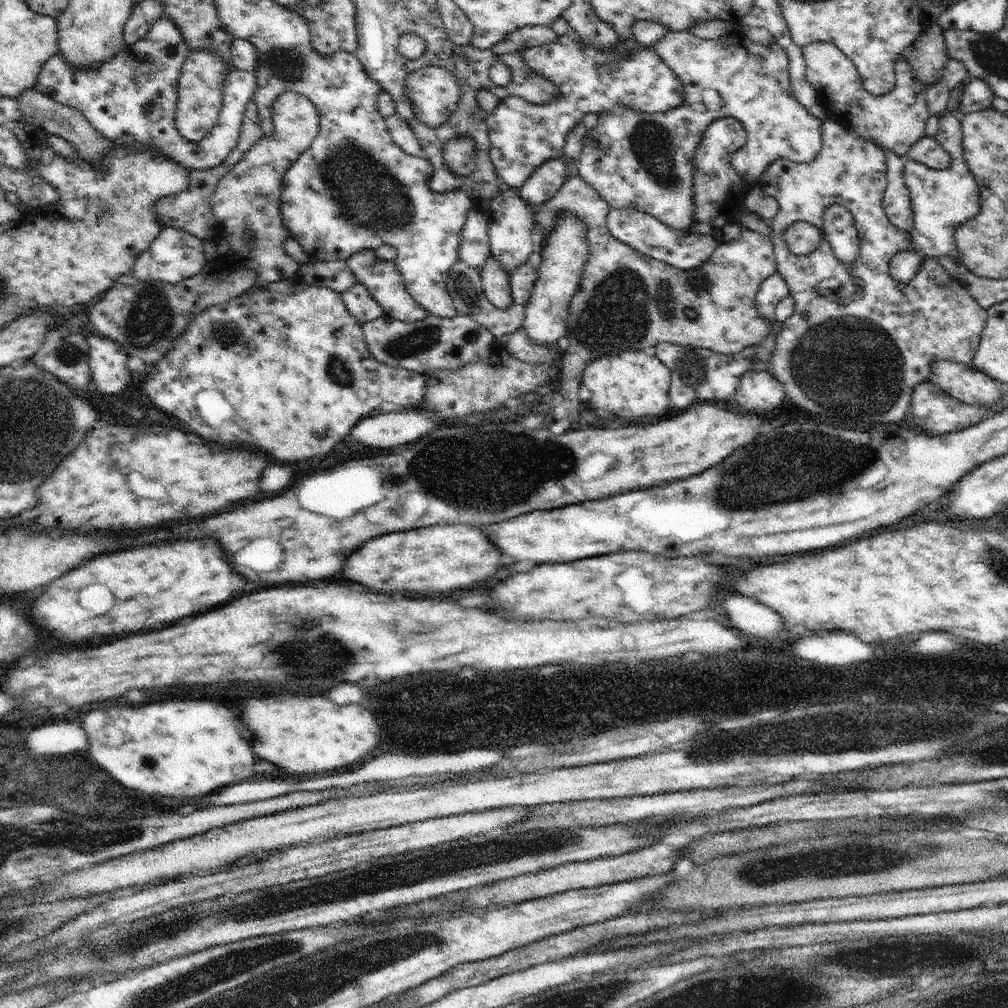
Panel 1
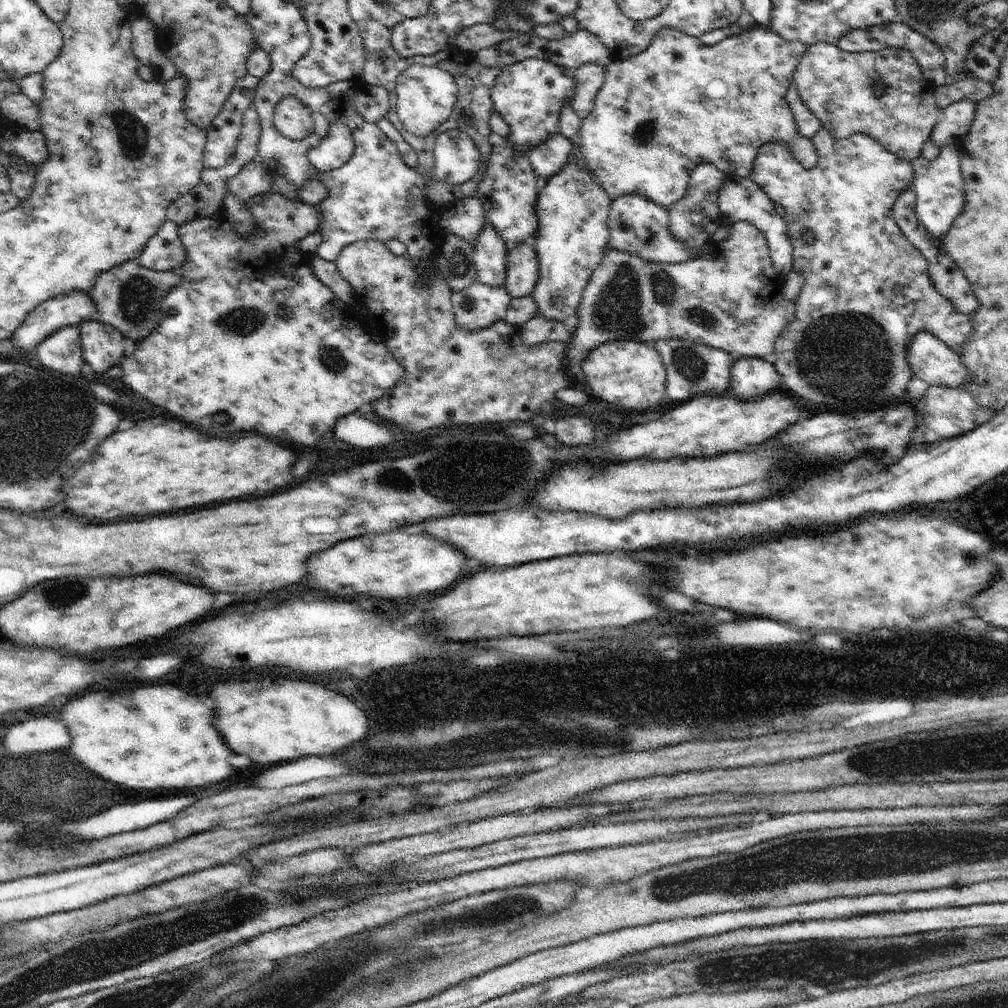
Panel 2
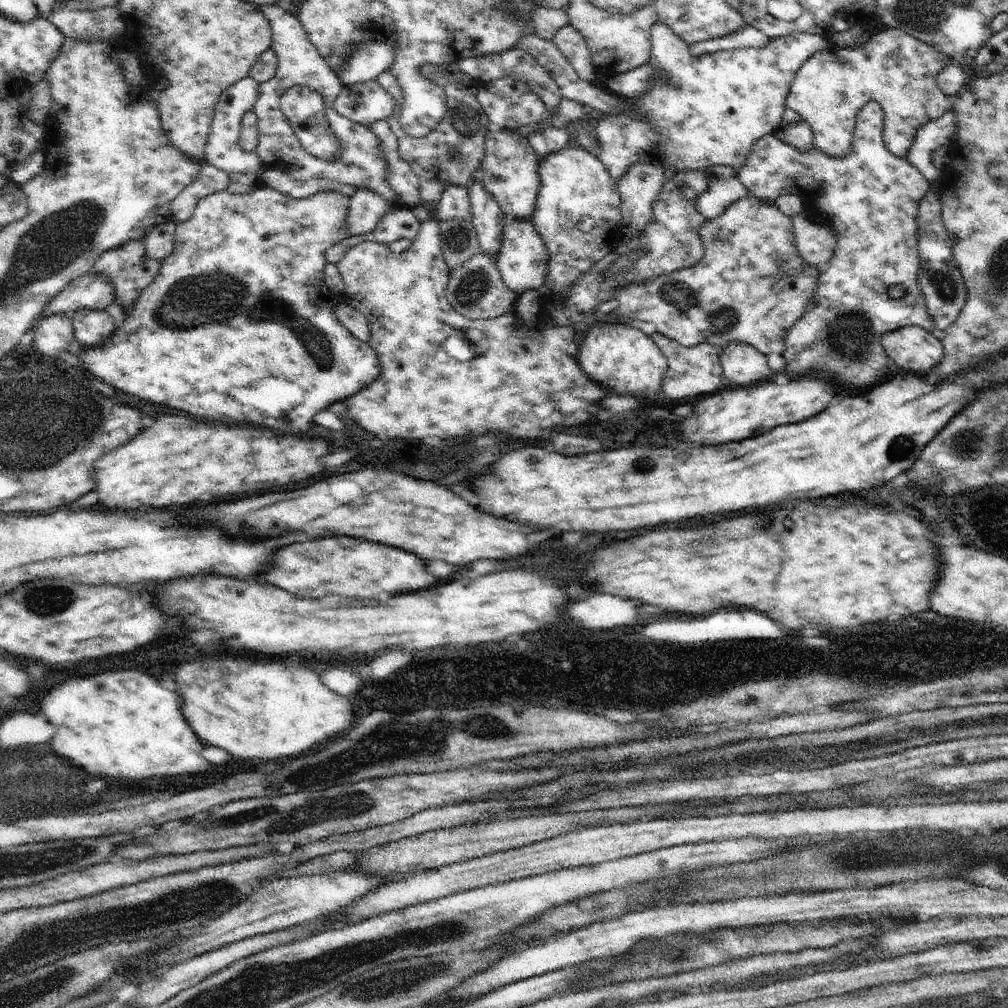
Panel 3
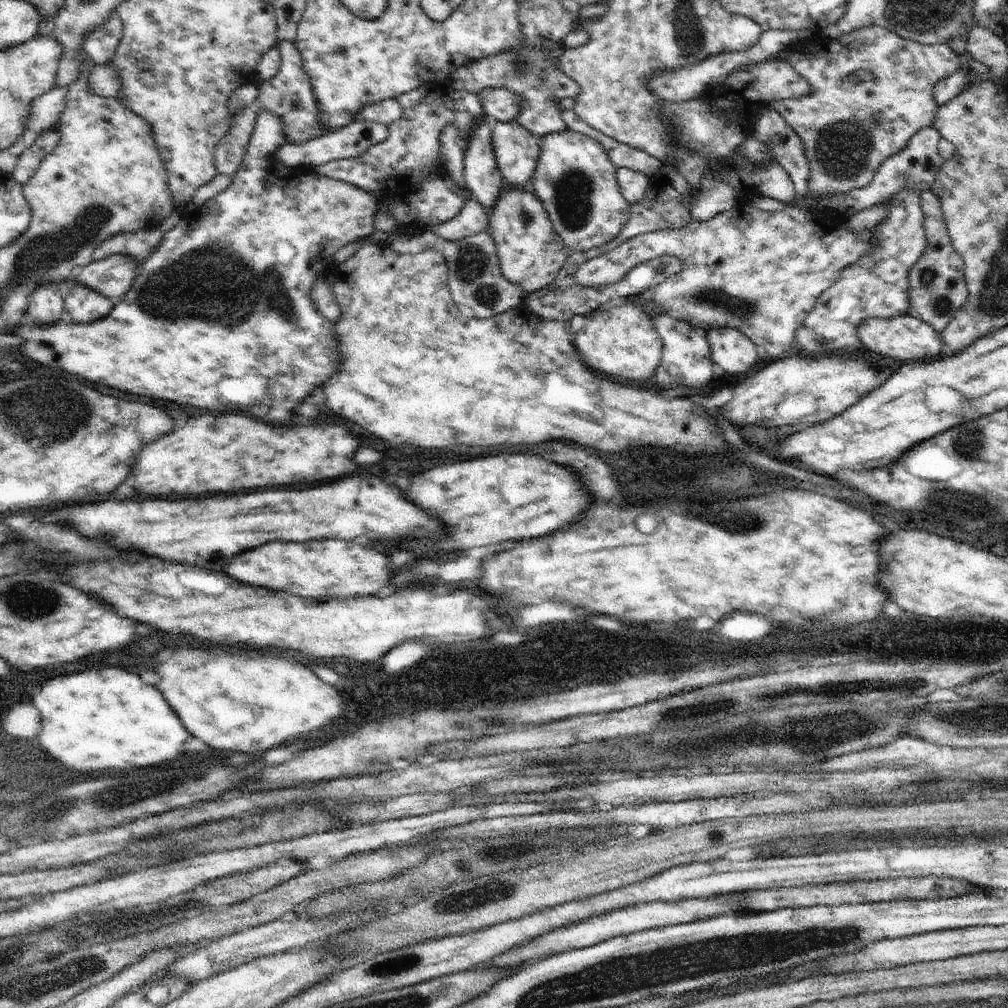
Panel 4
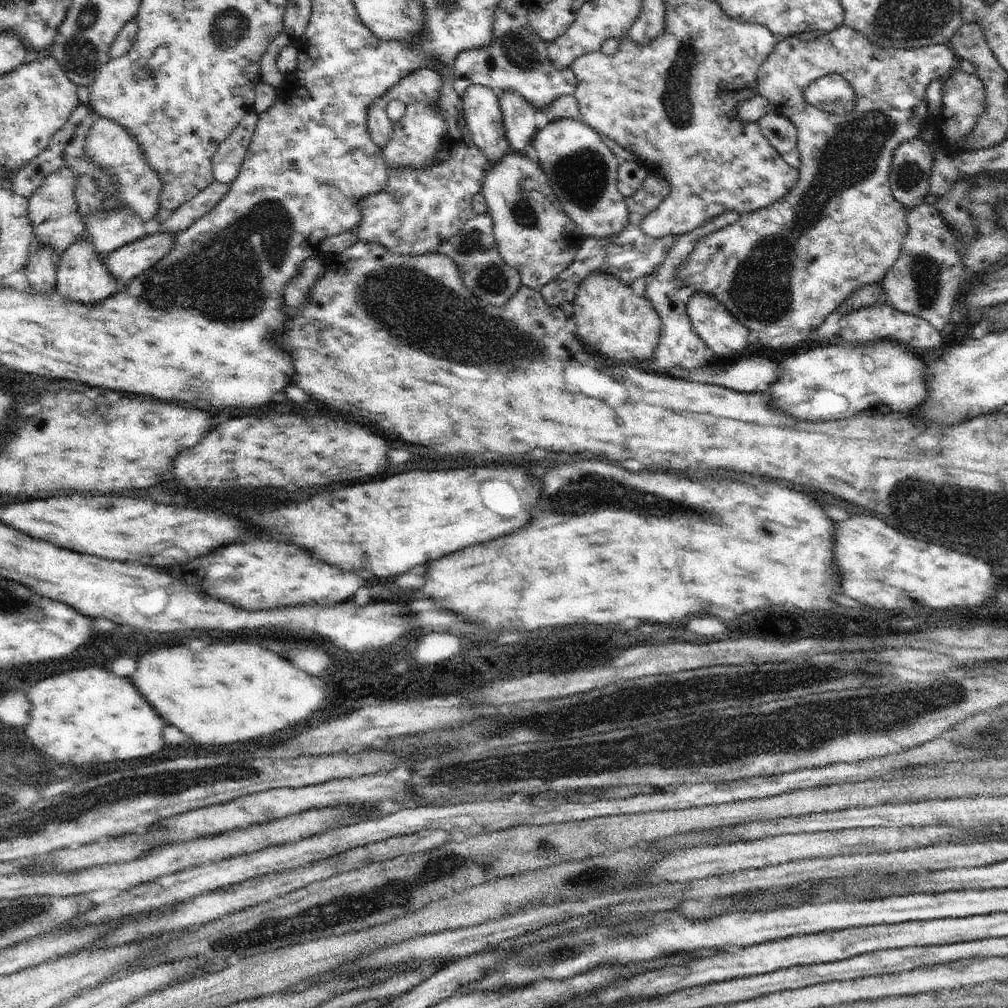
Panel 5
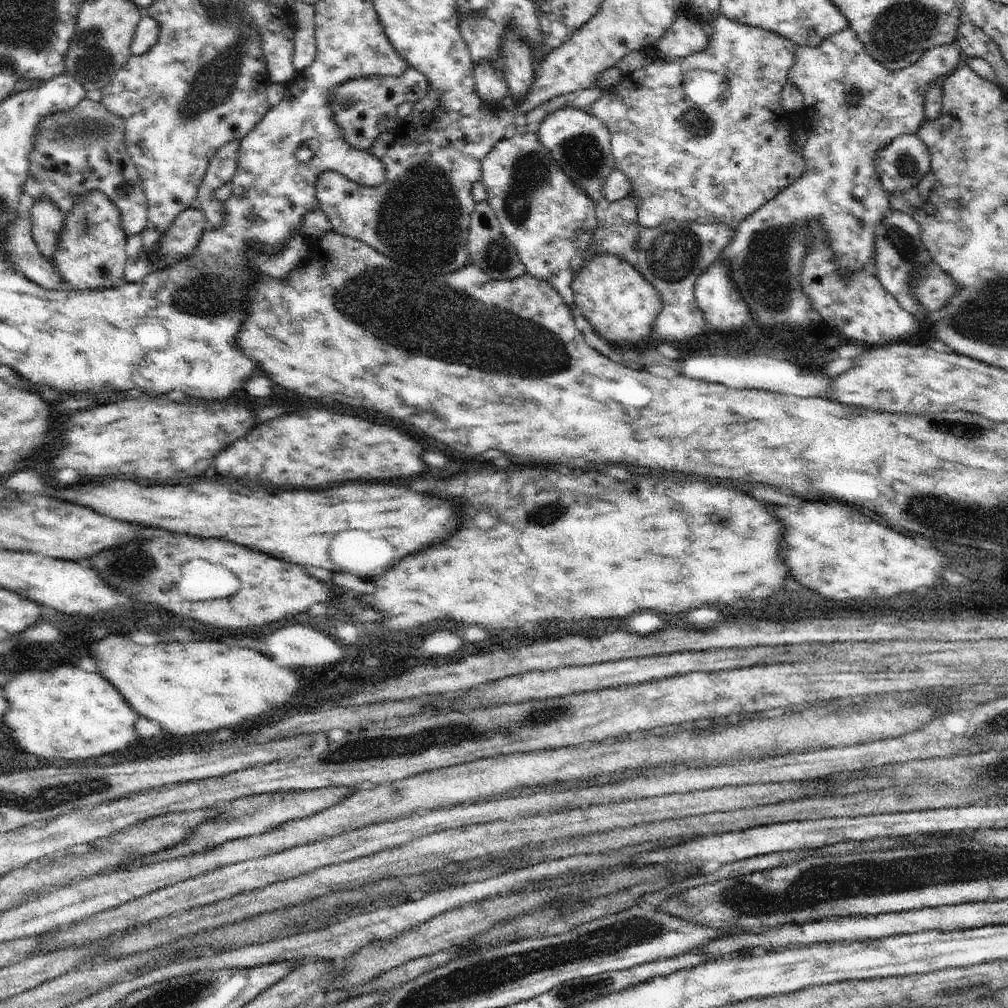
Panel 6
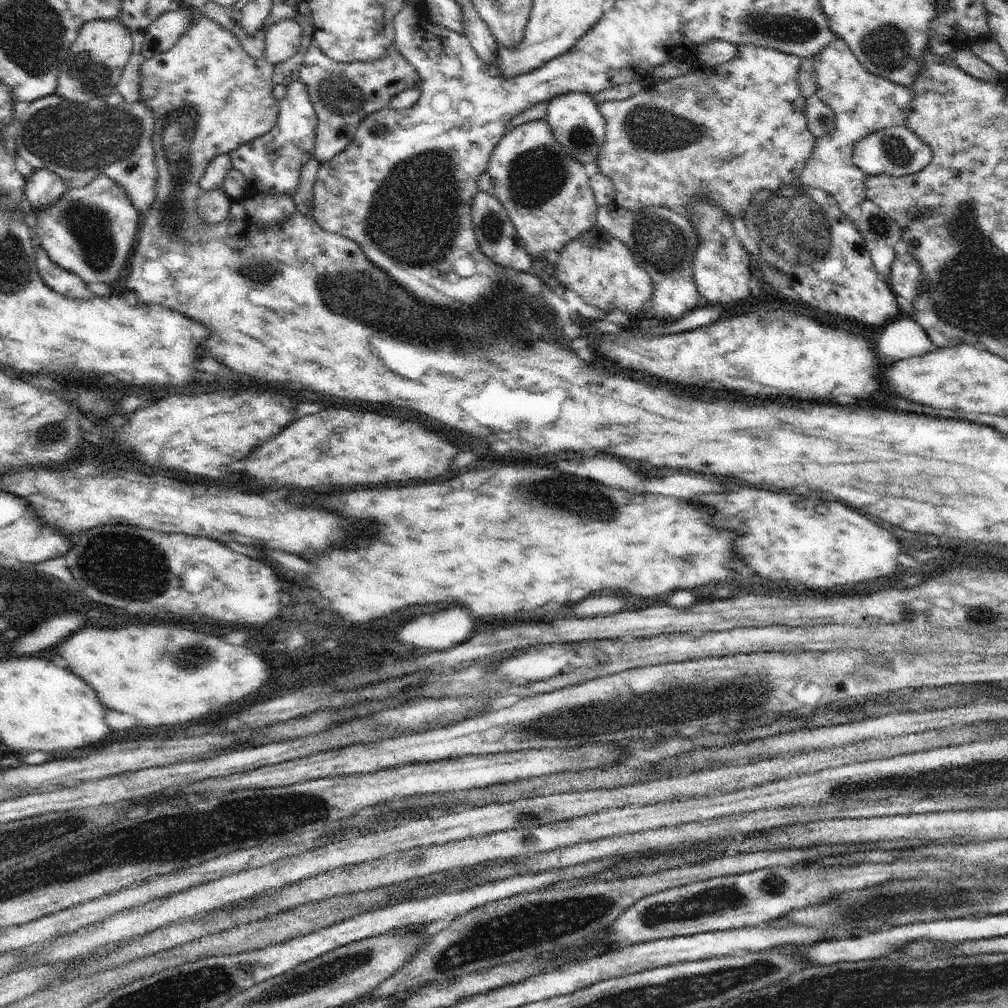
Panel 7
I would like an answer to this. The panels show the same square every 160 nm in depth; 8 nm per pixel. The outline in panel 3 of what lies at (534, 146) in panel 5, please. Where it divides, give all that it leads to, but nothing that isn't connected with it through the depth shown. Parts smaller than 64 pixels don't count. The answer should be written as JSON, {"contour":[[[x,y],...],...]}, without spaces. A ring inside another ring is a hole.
{"contour":[[[568,144],[539,161],[541,185],[531,216],[549,254],[543,292],[564,295],[577,278],[590,268],[598,268],[622,234],[621,194],[607,166],[584,147]]]}

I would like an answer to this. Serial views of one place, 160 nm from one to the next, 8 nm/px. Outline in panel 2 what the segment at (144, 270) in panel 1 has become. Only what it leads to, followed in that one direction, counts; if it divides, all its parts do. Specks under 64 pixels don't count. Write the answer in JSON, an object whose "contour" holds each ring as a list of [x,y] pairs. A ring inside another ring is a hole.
{"contour":[[[166,220],[146,242],[137,258],[142,267],[153,271],[173,272],[185,263],[186,251],[178,236],[178,227],[175,222]]]}

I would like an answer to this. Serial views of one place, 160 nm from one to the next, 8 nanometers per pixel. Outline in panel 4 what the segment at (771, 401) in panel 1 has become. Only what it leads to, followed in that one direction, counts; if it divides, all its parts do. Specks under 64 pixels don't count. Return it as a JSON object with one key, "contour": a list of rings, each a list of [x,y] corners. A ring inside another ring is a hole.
{"contour":[[[708,329],[704,335],[711,346],[712,360],[716,362],[720,368],[725,370],[726,375],[746,374],[748,371],[756,371],[756,369],[750,370],[750,368],[752,368],[754,364],[758,364],[758,362],[764,358],[758,347],[747,336],[744,336],[742,332],[737,331],[736,329]]]}

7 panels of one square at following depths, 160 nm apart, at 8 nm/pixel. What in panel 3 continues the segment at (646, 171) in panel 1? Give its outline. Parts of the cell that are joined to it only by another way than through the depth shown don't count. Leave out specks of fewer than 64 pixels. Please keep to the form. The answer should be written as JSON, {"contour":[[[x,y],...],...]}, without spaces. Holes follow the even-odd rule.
{"contour":[[[658,23],[652,27],[651,30],[651,57],[649,62],[651,65],[658,67],[659,74],[655,75],[657,78],[657,84],[651,85],[651,88],[647,90],[646,95],[639,99],[627,99],[622,98],[630,103],[634,103],[637,108],[630,109],[622,116],[616,116],[611,114],[602,113],[596,120],[589,122],[589,126],[598,135],[601,140],[602,148],[601,151],[596,155],[606,166],[610,173],[610,176],[618,182],[622,175],[630,168],[631,164],[637,163],[638,161],[646,161],[647,163],[658,162],[663,168],[663,164],[668,161],[671,164],[670,169],[664,169],[666,172],[666,178],[669,179],[670,176],[680,174],[680,172],[691,171],[698,169],[704,172],[708,167],[713,167],[716,165],[732,167],[738,170],[750,155],[751,148],[753,144],[760,140],[764,135],[772,133],[774,128],[778,126],[781,122],[783,112],[786,106],[786,97],[789,95],[789,90],[791,89],[792,83],[794,82],[795,76],[797,75],[797,70],[806,62],[807,58],[810,58],[815,52],[821,51],[822,49],[832,46],[830,44],[827,36],[824,35],[813,35],[810,33],[794,33],[793,35],[786,35],[785,37],[780,37],[777,39],[771,39],[771,41],[766,44],[766,46],[761,49],[755,48],[739,48],[730,49],[729,51],[718,51],[715,53],[710,53],[709,55],[704,55],[701,57],[692,56],[690,50],[690,45],[686,41],[683,41],[679,36],[674,34],[671,28],[668,28],[665,24]]]}

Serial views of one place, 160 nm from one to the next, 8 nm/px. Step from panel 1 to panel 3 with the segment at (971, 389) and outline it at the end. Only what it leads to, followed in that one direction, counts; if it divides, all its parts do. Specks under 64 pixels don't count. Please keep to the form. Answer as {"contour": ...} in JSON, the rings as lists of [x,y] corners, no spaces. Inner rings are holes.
{"contour":[[[908,325],[881,338],[884,352],[906,373],[930,376],[930,370],[944,356],[940,336],[918,325]]]}

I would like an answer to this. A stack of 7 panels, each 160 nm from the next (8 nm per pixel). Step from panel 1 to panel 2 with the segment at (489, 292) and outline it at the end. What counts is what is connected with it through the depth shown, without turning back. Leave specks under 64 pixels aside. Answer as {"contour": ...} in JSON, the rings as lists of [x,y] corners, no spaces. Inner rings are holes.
{"contour":[[[486,220],[474,246],[477,279],[491,287],[502,287],[506,278],[507,246],[496,227]]]}

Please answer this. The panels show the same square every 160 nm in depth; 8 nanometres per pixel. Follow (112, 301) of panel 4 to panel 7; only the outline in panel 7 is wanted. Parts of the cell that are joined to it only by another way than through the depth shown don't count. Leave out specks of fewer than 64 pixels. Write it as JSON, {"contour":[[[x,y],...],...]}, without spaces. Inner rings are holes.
{"contour":[[[101,174],[83,187],[67,189],[64,195],[45,209],[37,211],[27,203],[25,212],[28,213],[28,222],[32,222],[28,226],[32,230],[33,237],[39,240],[41,248],[60,268],[78,275],[86,284],[109,283],[124,278],[123,274],[132,256],[140,224],[139,210],[135,209],[135,204],[121,184]]]}

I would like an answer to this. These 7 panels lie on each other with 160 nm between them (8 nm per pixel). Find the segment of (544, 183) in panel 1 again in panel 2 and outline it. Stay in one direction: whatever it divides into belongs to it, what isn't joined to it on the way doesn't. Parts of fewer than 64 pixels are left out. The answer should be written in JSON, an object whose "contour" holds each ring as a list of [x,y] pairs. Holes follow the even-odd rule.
{"contour":[[[554,133],[545,143],[529,150],[529,159],[541,184],[553,177],[576,156],[577,145],[562,133]]]}

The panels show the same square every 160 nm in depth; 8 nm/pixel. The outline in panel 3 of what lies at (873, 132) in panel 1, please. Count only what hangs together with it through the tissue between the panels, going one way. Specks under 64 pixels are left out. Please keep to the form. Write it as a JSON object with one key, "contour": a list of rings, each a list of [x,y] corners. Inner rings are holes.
{"contour":[[[888,27],[872,35],[865,43],[855,47],[837,49],[834,46],[815,52],[797,70],[789,95],[786,97],[786,109],[797,112],[814,133],[813,148],[833,159],[841,159],[851,152],[854,128],[858,113],[862,107],[876,101],[884,111],[883,143],[890,154],[905,158],[921,126],[939,119],[951,110],[952,99],[944,95],[936,83],[936,78],[945,66],[954,63],[951,56],[937,51],[924,41],[909,35],[902,29]]]}

